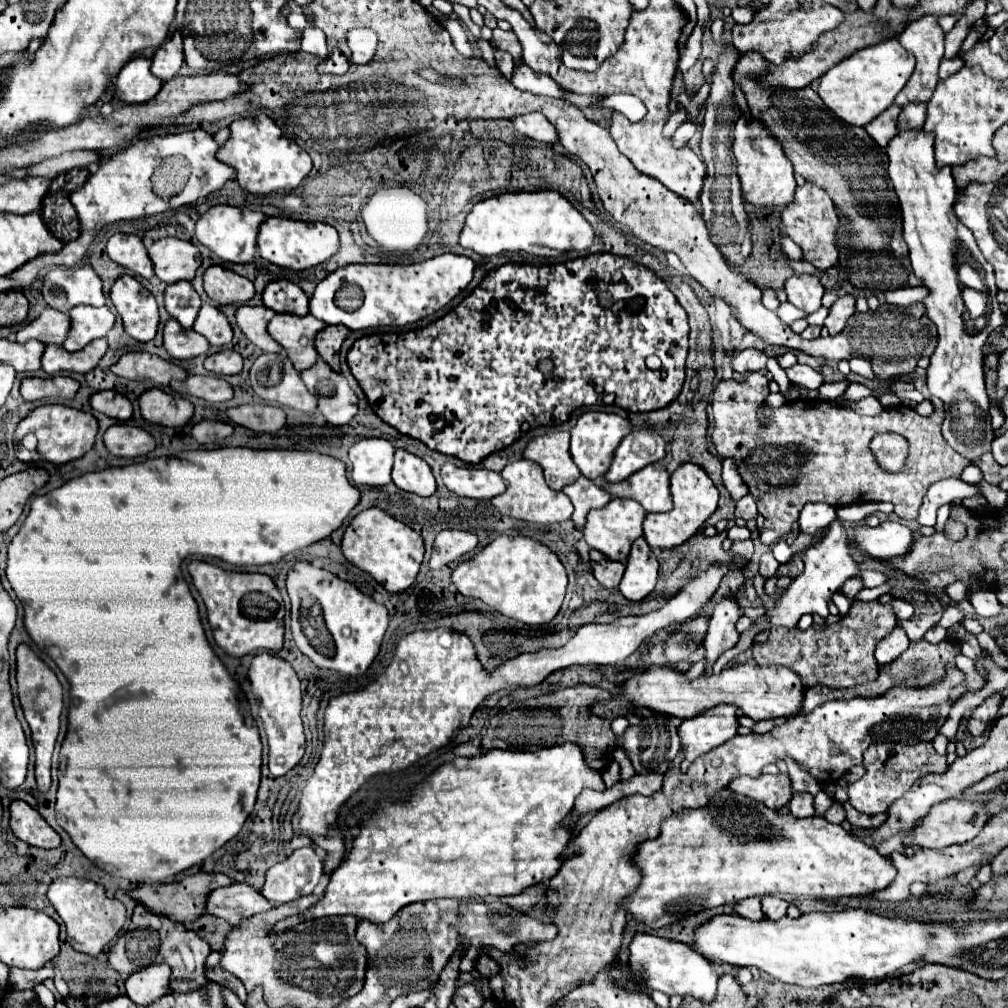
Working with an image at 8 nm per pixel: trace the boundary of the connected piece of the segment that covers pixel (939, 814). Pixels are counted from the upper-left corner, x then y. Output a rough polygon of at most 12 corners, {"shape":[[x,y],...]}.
{"shape":[[947,799],[903,835],[903,845],[943,849],[987,823],[983,803]]}

